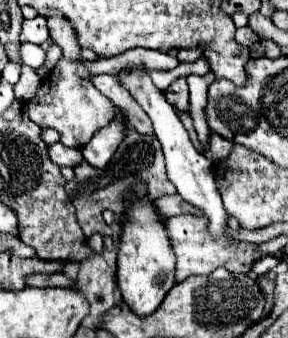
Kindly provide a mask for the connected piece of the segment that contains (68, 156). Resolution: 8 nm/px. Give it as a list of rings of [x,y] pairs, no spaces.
[[[55,142],[53,146],[49,146],[49,156],[57,166],[71,166],[71,168],[83,160],[79,148],[69,148],[69,146],[63,146],[61,142]]]

